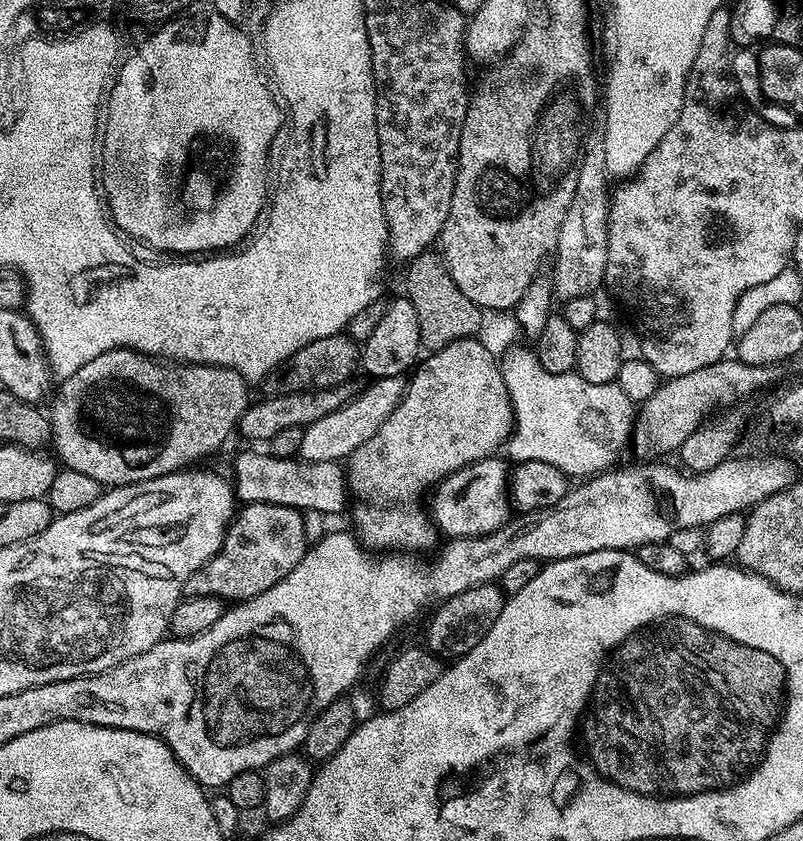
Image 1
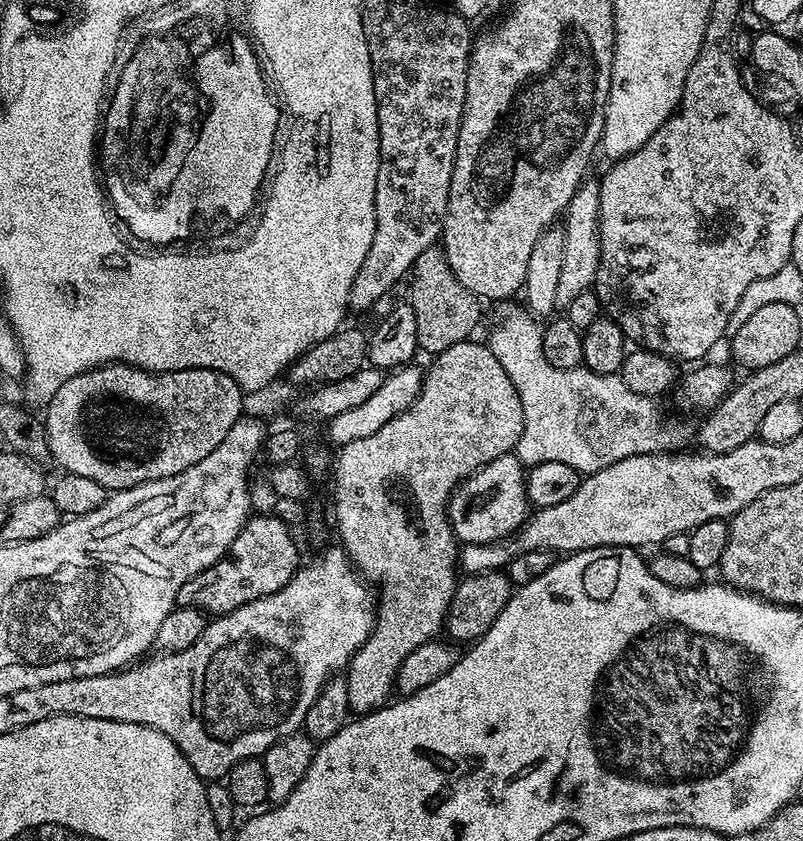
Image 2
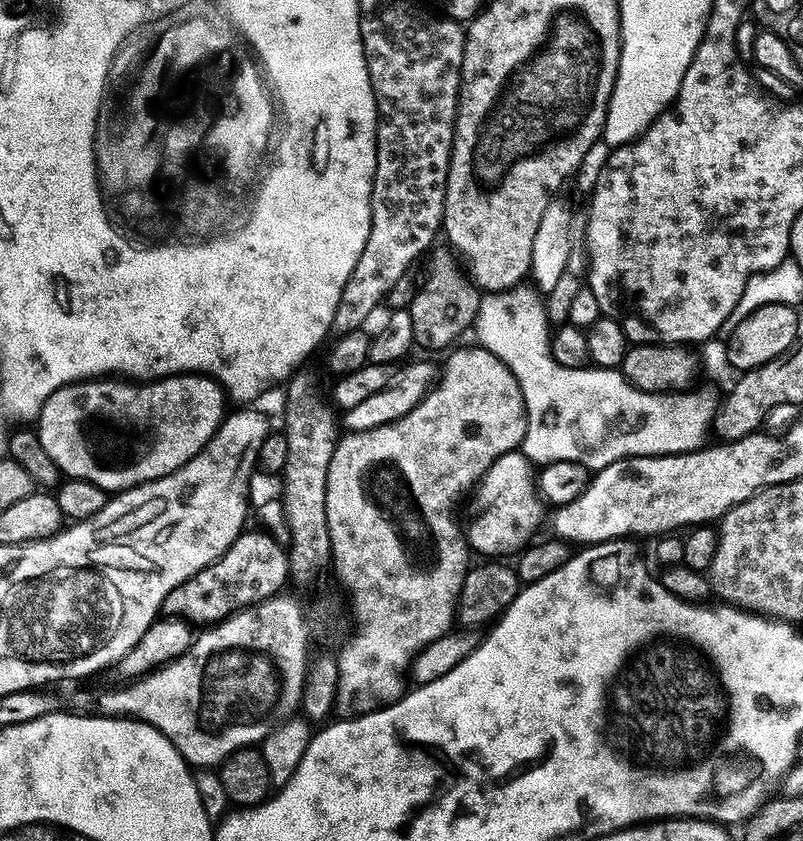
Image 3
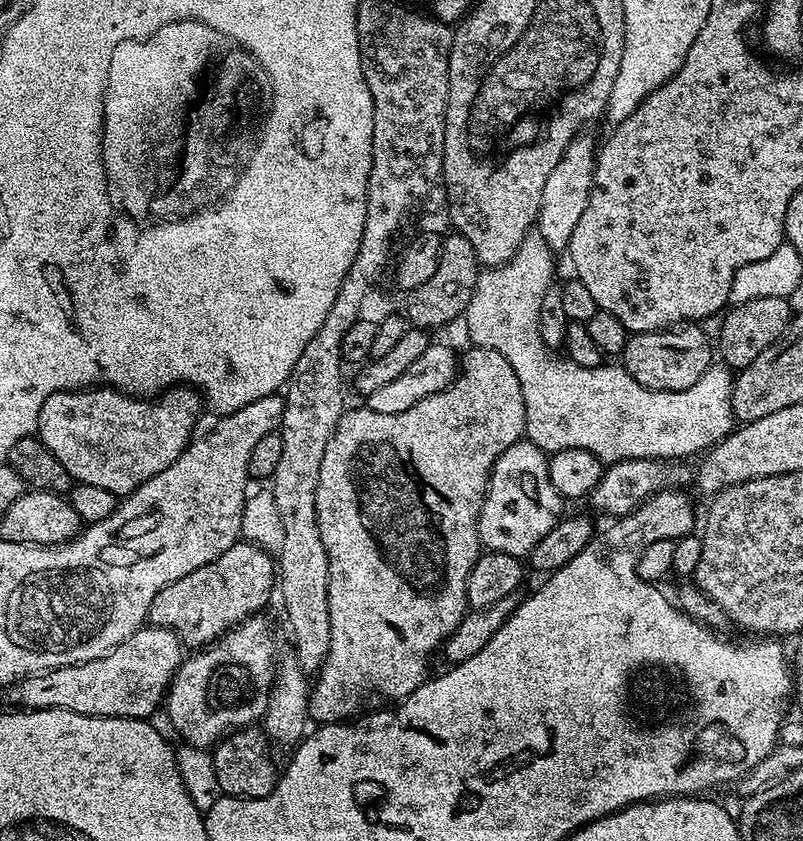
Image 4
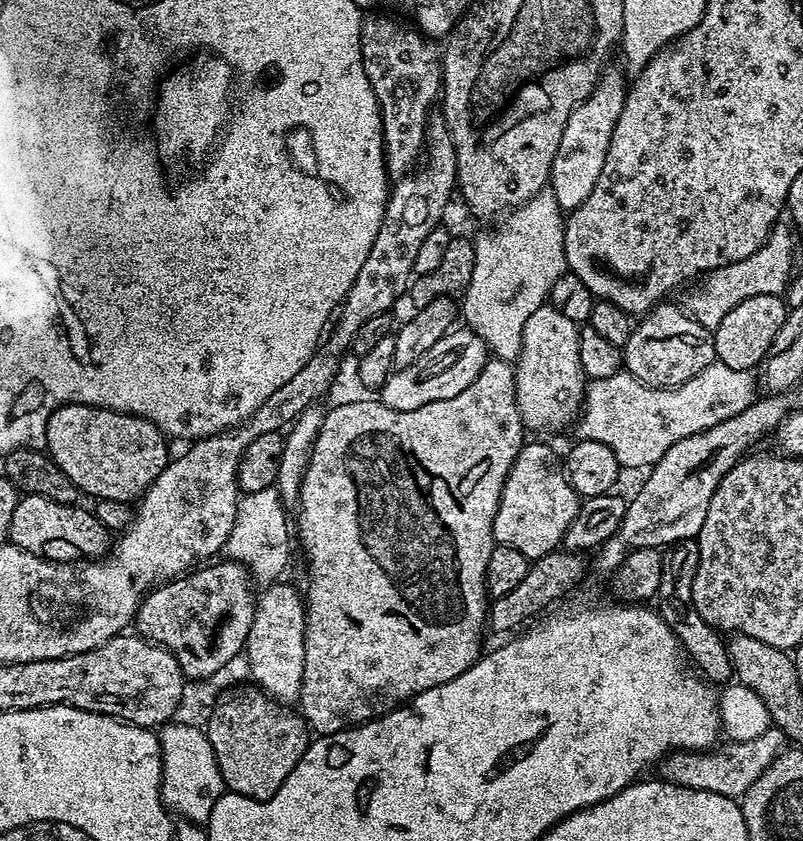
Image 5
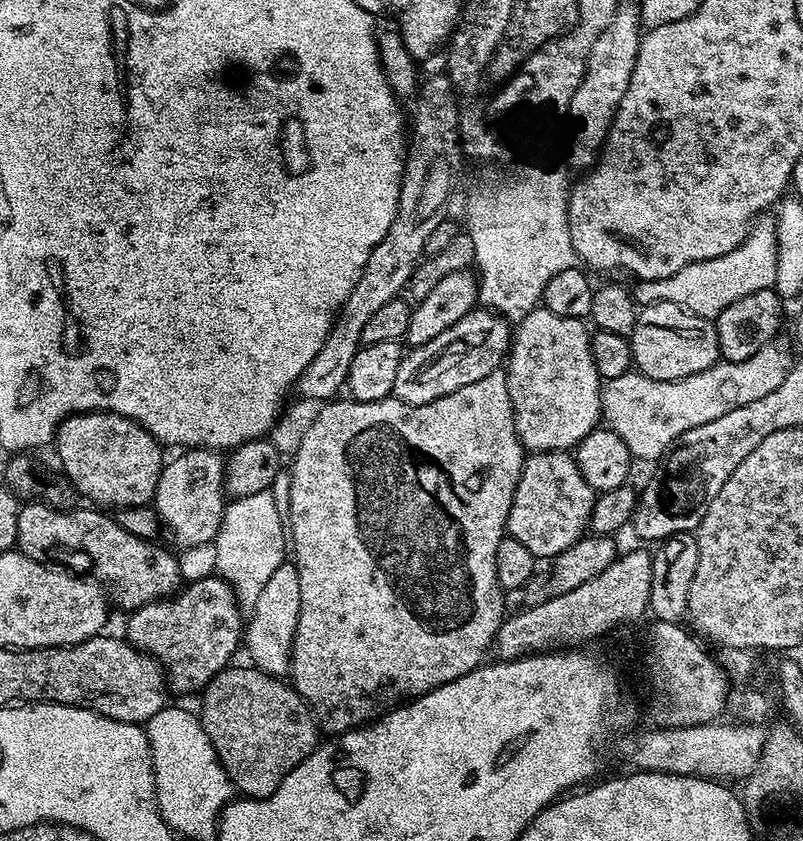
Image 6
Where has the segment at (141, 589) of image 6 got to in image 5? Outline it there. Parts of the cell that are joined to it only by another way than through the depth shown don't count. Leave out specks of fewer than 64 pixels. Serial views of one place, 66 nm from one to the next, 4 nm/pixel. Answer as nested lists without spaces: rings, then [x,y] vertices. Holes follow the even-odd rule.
[[[21,495],[10,525],[11,543],[30,554],[57,562],[75,562],[81,558],[96,558],[107,553],[109,529],[92,510],[80,507],[56,502],[48,496]]]

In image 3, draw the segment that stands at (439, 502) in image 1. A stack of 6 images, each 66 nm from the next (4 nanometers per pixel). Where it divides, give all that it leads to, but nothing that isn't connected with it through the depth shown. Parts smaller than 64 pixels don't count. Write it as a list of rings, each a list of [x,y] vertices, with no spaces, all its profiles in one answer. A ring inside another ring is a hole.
[[[523,451],[499,456],[480,479],[475,496],[476,516],[466,520],[468,547],[473,553],[481,552],[484,558],[508,558],[528,547],[544,520],[546,501],[538,487],[537,469]]]

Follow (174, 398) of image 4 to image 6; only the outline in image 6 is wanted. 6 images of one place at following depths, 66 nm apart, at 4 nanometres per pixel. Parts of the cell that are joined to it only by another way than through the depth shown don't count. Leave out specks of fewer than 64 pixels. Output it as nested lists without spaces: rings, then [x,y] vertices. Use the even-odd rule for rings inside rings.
[[[77,412],[56,429],[55,444],[63,475],[84,500],[88,499],[85,501],[96,506],[109,504],[112,510],[155,501],[158,478],[166,463],[165,449],[138,422],[113,412]]]

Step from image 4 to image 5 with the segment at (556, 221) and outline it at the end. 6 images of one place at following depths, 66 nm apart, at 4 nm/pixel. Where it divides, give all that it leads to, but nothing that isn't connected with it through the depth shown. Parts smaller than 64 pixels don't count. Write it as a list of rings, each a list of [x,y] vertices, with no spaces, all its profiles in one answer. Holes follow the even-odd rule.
[[[612,67],[604,71],[592,93],[566,118],[566,130],[562,130],[562,142],[558,142],[550,177],[550,191],[565,213],[571,214],[590,198],[590,190],[594,190],[594,182],[602,174],[606,150],[610,150],[610,138],[614,138],[614,126],[618,126],[618,114],[622,114],[630,87],[629,81],[624,81],[625,73],[621,72]]]

